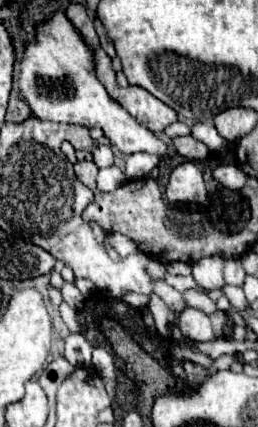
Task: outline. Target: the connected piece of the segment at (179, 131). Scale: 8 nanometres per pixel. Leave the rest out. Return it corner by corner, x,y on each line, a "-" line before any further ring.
175,121
175,123
171,123
165,131
163,131
169,139
175,139
175,137
183,137
183,135
189,135
191,133
191,129
185,125
185,123
181,123
181,121

